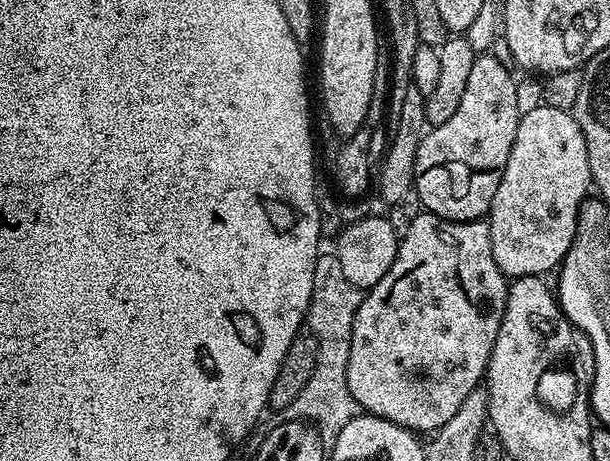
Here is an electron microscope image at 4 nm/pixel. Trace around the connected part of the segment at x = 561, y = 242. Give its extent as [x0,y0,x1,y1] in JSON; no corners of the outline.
[488,104,592,280]

